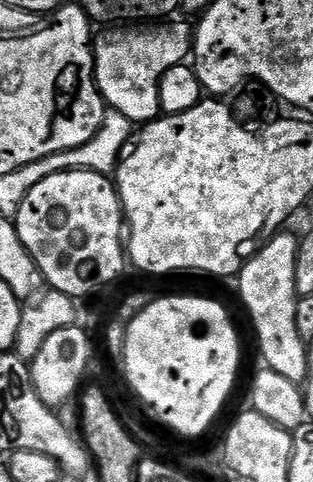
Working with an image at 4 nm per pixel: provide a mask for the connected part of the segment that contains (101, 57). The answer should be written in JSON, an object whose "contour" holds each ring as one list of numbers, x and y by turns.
{"contour":[[174,21,158,31,144,33,97,34,94,39,96,85,105,104,113,111,126,116,134,125,155,121,160,112,160,81,170,67,183,64,194,49,194,29,184,21]]}

